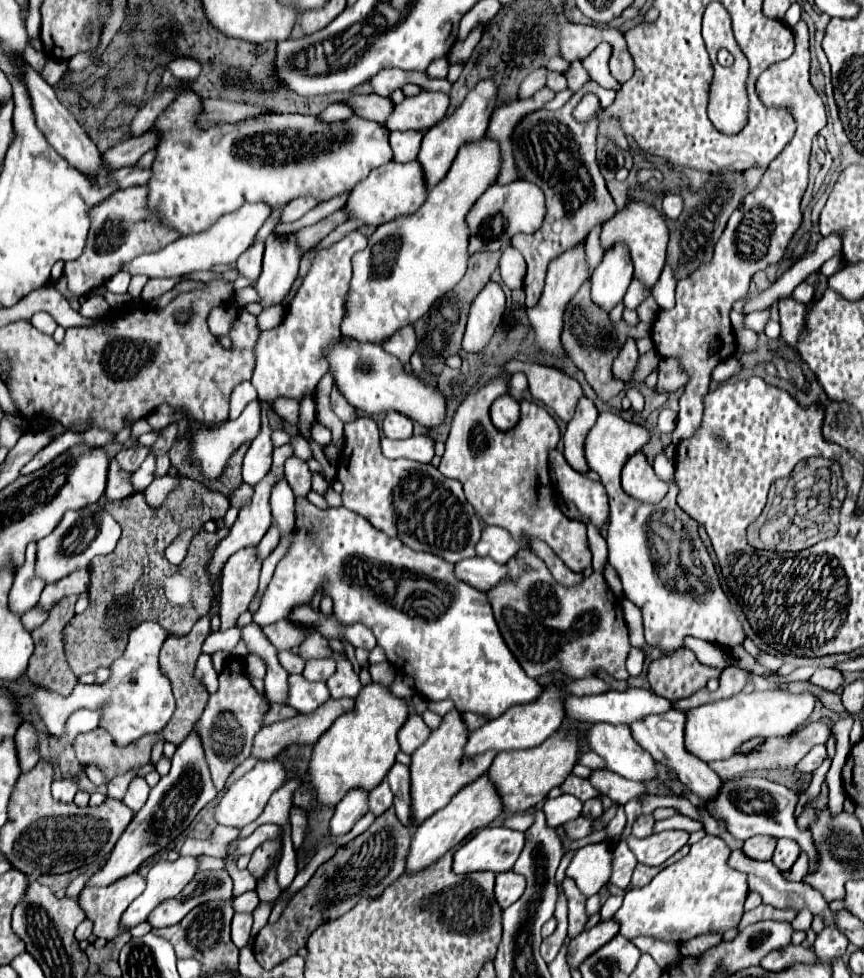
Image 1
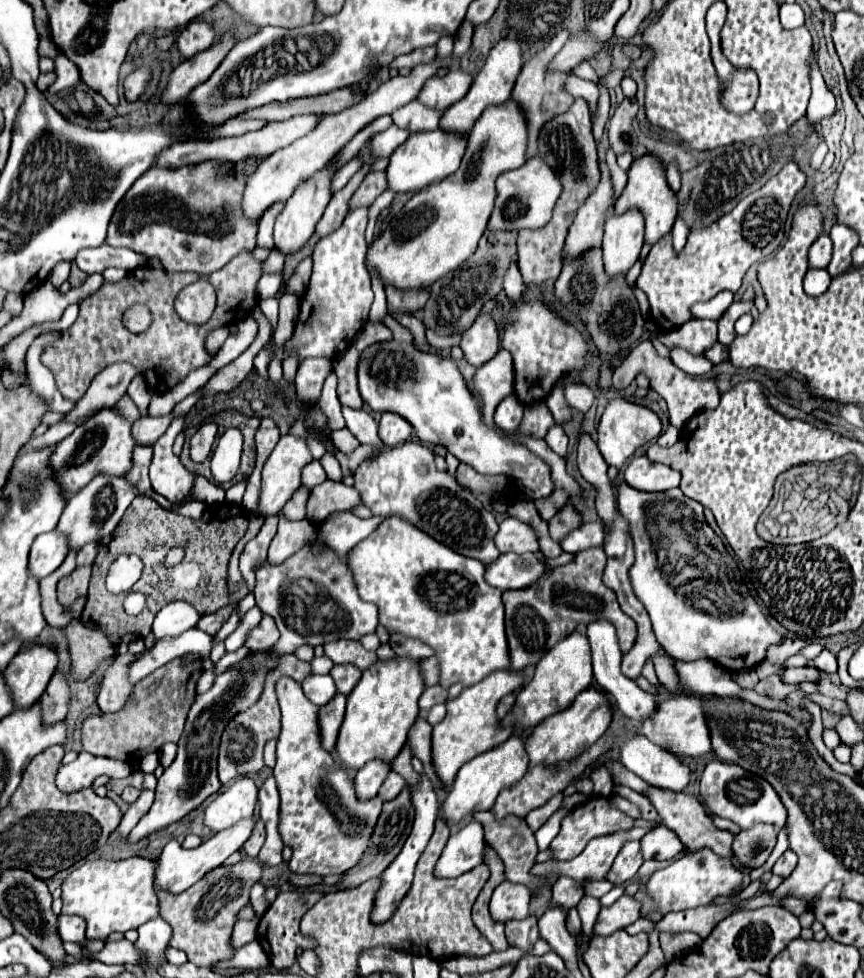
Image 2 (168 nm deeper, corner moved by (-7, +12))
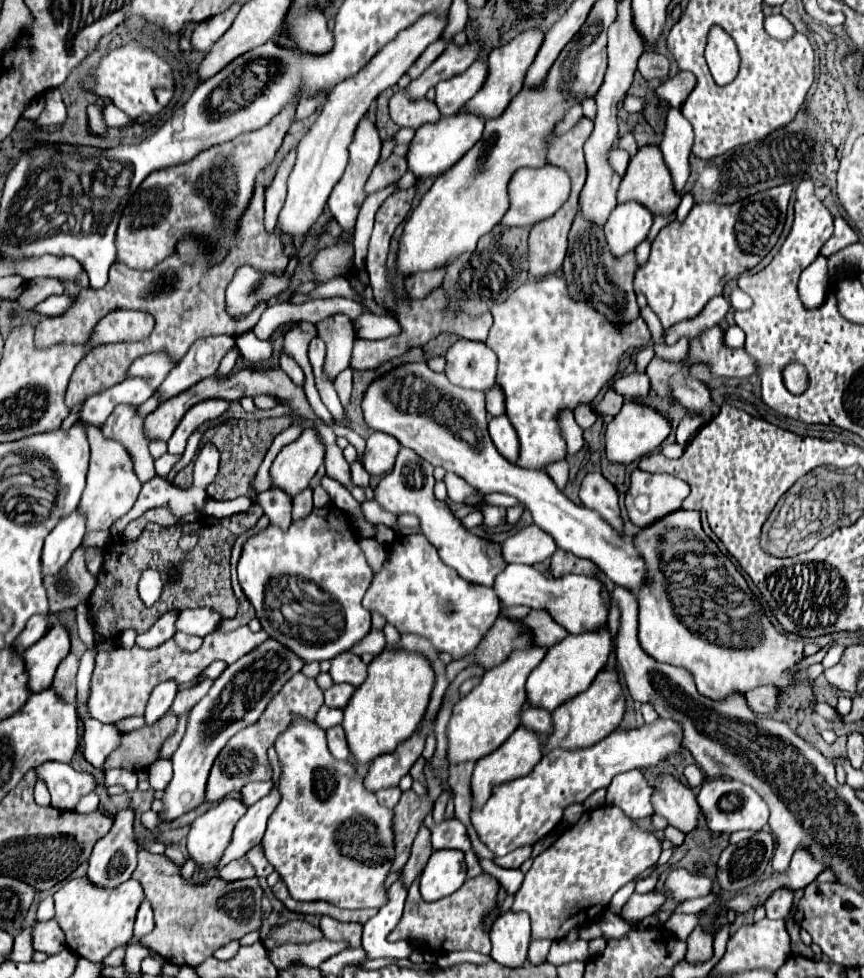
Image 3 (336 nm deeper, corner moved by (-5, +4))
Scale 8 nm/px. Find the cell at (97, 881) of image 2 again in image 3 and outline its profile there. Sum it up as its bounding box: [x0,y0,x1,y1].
[54,878,144,962]

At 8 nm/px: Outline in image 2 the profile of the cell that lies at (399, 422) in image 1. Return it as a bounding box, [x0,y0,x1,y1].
[380,412,412,446]

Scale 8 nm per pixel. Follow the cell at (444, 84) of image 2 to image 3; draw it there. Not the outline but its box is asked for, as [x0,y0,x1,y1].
[436,60,488,114]

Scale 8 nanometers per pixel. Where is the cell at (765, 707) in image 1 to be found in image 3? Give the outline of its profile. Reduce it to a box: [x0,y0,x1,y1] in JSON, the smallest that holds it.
[470,718,680,856]

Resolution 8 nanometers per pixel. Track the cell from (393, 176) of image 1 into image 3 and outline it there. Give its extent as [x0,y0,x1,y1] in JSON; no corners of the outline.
[406,112,484,178]

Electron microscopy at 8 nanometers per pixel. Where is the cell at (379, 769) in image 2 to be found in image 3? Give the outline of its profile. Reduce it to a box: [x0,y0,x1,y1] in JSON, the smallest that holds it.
[364,722,434,792]

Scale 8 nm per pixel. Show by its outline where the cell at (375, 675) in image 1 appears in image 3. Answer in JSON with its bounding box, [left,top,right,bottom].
[330,652,366,688]

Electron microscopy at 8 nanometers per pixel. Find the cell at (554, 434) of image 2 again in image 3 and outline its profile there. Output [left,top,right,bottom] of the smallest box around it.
[486,274,652,468]

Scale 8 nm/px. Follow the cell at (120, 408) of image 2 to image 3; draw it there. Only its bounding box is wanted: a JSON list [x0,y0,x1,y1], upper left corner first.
[158,336,236,400]

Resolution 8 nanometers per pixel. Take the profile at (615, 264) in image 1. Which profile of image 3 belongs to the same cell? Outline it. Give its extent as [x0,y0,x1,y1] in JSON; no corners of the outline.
[604,202,652,256]

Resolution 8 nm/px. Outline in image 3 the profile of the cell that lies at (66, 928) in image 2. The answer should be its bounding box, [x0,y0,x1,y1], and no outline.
[32,920,66,956]

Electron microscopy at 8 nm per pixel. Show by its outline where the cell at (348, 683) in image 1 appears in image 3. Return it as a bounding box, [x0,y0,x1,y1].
[324,684,354,710]

